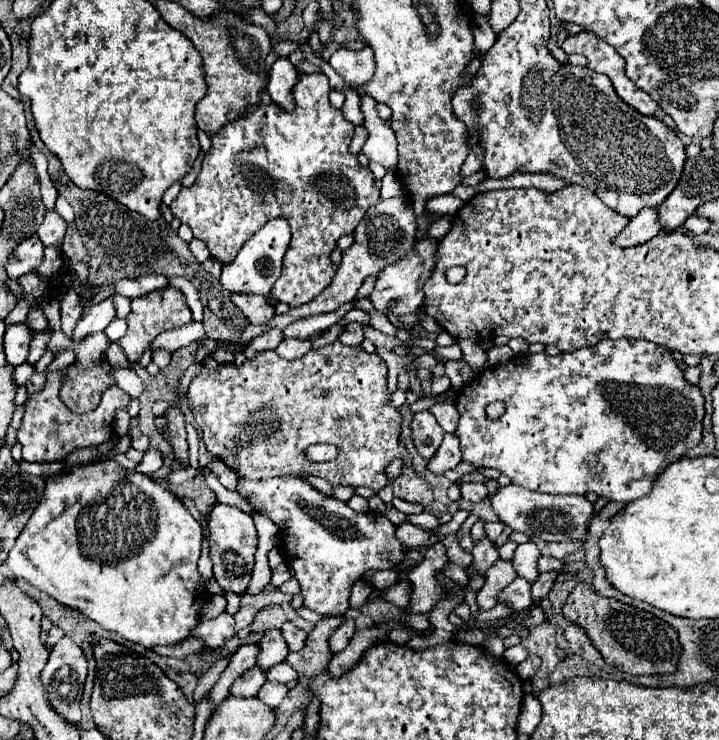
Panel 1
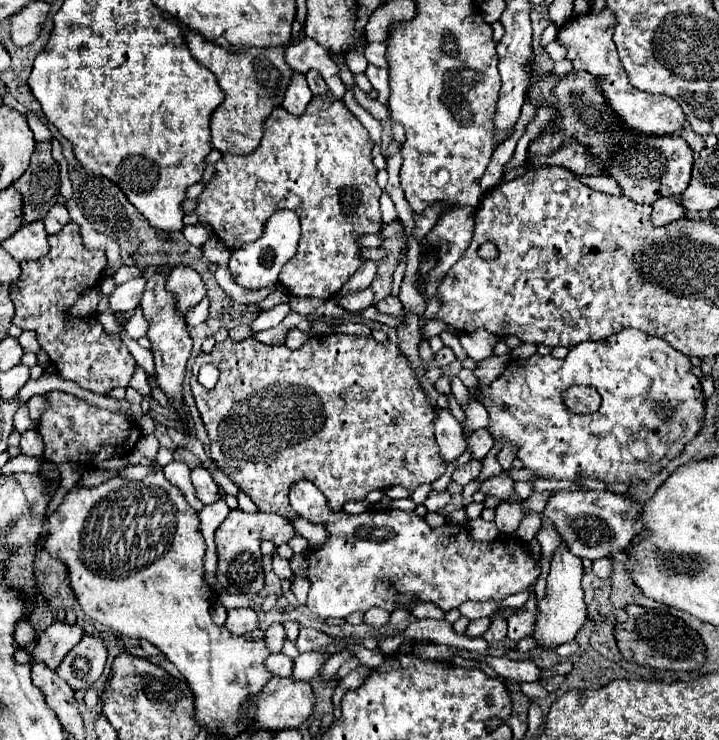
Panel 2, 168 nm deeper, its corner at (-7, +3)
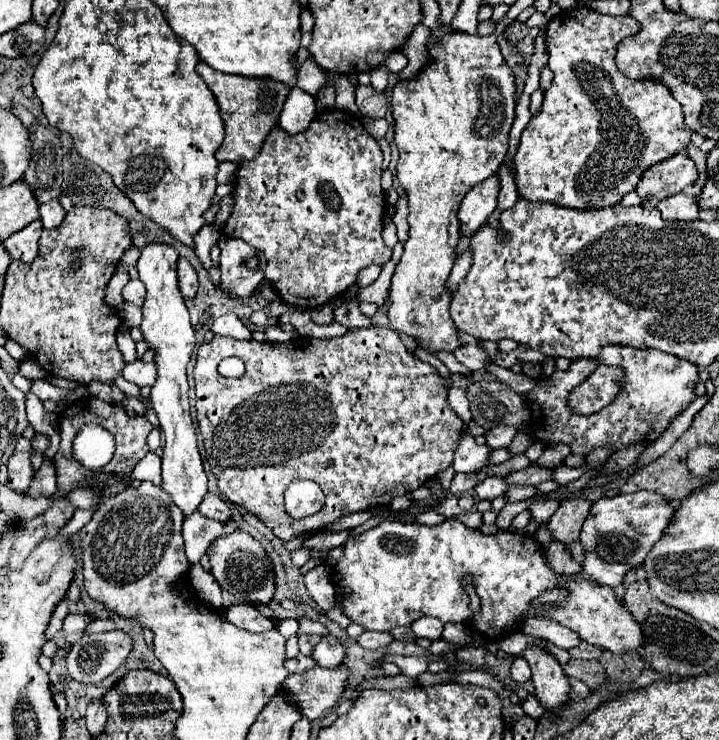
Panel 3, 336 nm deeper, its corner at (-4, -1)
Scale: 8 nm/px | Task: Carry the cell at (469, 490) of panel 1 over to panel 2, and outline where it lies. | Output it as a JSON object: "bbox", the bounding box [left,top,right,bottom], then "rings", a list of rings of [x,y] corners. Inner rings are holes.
{"bbox":[480,472,514,498],"rings":[[[500,472],[498,476],[492,476],[488,478],[486,482],[482,482],[480,490],[486,494],[486,496],[496,496],[496,498],[510,498],[514,494],[514,480],[508,472]]]}

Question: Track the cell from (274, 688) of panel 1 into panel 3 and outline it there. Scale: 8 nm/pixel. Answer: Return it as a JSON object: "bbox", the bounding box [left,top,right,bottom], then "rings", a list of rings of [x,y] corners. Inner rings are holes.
{"bbox":[311,636,345,668],"rings":[[[323,636],[321,642],[311,652],[311,658],[321,668],[337,668],[343,662],[343,656],[345,656],[343,646],[339,644],[339,640],[331,636]]]}

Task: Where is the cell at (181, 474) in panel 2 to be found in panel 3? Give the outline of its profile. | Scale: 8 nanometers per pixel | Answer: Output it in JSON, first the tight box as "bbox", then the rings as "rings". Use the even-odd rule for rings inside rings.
{"bbox":[133,452,161,484],"rings":[[[147,452],[143,460],[137,462],[137,466],[133,468],[133,478],[137,480],[149,480],[153,484],[161,484],[161,458],[153,452]]]}

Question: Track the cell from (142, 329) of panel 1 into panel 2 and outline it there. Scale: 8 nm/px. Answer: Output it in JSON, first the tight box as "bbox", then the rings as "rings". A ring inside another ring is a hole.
{"bbox":[168,264,206,314],"rings":[[[182,264],[172,268],[168,276],[168,290],[178,298],[180,314],[186,314],[188,308],[196,306],[206,296],[206,288],[200,274],[194,268],[186,268]]]}

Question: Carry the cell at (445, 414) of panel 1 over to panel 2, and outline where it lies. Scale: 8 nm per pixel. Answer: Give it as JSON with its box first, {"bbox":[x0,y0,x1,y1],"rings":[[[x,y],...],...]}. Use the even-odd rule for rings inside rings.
{"bbox":[466,402,488,432],"rings":[[[472,402],[466,408],[466,430],[468,432],[476,432],[480,428],[484,428],[488,424],[488,412],[480,402]]]}

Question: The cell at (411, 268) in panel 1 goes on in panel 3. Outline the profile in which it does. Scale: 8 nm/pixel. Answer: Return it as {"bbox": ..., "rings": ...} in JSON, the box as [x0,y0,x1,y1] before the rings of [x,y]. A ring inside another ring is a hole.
{"bbox":[457,174,499,236],"rings":[[[493,174],[491,180],[479,184],[477,188],[471,188],[471,192],[463,198],[457,212],[461,222],[461,236],[471,236],[473,232],[477,232],[477,228],[487,222],[487,218],[497,208],[497,190],[499,182],[497,174]]]}

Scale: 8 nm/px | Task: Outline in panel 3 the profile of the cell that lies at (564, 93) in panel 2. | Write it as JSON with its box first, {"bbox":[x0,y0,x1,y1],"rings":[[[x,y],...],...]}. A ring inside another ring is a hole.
{"bbox":[635,154,697,202],"rings":[[[677,154],[669,160],[657,162],[643,172],[635,192],[647,202],[661,202],[697,180],[697,168],[685,154]]]}

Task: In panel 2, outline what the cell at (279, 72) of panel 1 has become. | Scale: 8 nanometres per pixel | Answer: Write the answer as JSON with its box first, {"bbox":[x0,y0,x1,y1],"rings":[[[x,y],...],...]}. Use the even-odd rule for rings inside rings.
{"bbox":[282,72,312,116],"rings":[[[294,72],[292,82],[290,82],[288,90],[286,90],[286,98],[282,102],[282,108],[288,110],[290,114],[300,116],[300,114],[304,114],[310,100],[312,100],[312,92],[310,92],[310,88],[306,84],[306,78],[302,74]]]}

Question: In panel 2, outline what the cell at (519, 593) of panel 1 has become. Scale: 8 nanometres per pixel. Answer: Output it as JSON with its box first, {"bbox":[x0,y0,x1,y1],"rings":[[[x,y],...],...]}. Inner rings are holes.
{"bbox":[290,480,540,618],"rings":[[[300,480],[290,488],[290,506],[302,516],[312,522],[320,522],[328,526],[330,538],[328,542],[310,554],[308,566],[308,580],[310,592],[306,606],[318,614],[320,618],[346,618],[352,612],[368,612],[370,608],[378,606],[386,612],[394,612],[398,608],[412,610],[412,602],[432,602],[444,612],[458,608],[466,600],[504,600],[510,594],[518,594],[534,584],[540,576],[540,568],[528,554],[528,546],[522,540],[512,536],[482,542],[482,546],[470,536],[466,526],[458,524],[444,524],[438,528],[428,526],[428,522],[414,512],[404,510],[388,510],[388,512],[374,512],[368,510],[364,514],[346,514],[346,512],[330,512],[324,494],[308,480]]]}

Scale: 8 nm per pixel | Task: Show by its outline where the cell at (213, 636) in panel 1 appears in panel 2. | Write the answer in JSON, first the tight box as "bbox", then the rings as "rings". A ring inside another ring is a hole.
{"bbox":[226,608,260,634],"rings":[[[250,608],[228,610],[226,628],[232,634],[246,634],[246,632],[252,632],[254,628],[258,628],[258,626],[260,626],[260,620],[258,620],[258,616],[256,616],[254,610],[250,610]]]}

